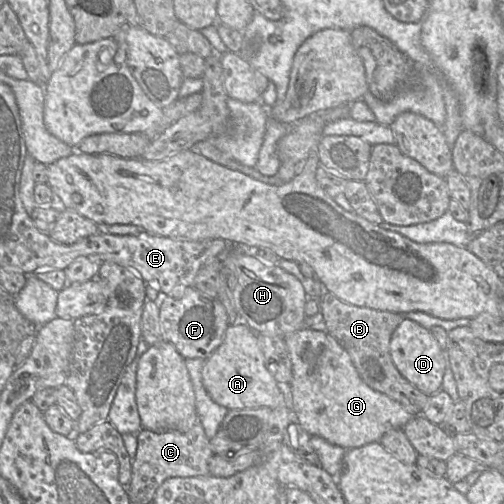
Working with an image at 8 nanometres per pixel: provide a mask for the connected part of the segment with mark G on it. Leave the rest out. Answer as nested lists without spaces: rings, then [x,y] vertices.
[[[304,326],[288,334],[285,341],[292,362],[291,408],[295,422],[311,436],[320,436],[345,449],[359,448],[379,442],[386,432],[403,428],[414,417],[397,401],[369,387],[360,377],[348,352],[328,332]]]

